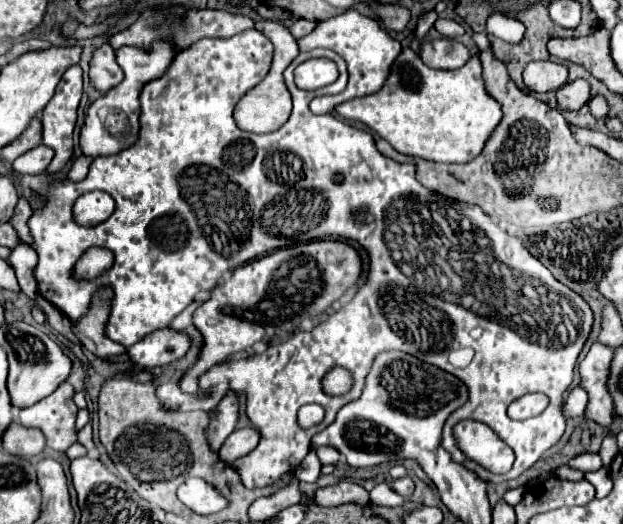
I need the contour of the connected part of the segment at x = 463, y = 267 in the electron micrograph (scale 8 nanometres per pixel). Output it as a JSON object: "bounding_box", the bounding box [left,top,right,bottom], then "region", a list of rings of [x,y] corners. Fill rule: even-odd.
{"bounding_box":[28,28,592,488],"region":[[[255,28],[226,40],[204,38],[178,52],[166,74],[142,88],[142,132],[138,144],[114,156],[94,158],[90,172],[82,182],[66,180],[58,184],[54,190],[50,190],[50,202],[44,202],[44,206],[36,210],[28,222],[34,238],[32,248],[40,256],[34,270],[40,294],[74,322],[90,310],[96,290],[102,286],[112,286],[112,318],[108,318],[106,336],[128,348],[146,334],[168,326],[188,304],[192,304],[198,292],[212,290],[226,270],[234,270],[248,260],[260,258],[290,244],[322,240],[326,236],[352,238],[366,248],[370,256],[370,272],[366,284],[358,288],[354,298],[344,308],[328,316],[310,332],[296,332],[288,342],[270,346],[264,354],[214,366],[203,374],[198,394],[183,393],[176,382],[166,382],[156,388],[156,396],[166,408],[188,412],[210,410],[214,404],[218,404],[226,390],[246,392],[246,414],[258,428],[260,442],[250,454],[234,462],[234,470],[246,488],[264,488],[272,486],[284,474],[294,472],[310,452],[312,436],[330,426],[344,404],[360,398],[372,362],[380,352],[404,350],[418,356],[422,362],[434,364],[458,376],[470,388],[470,400],[450,416],[442,434],[442,444],[454,456],[454,460],[466,464],[474,472],[478,470],[478,476],[482,476],[486,482],[498,484],[518,478],[536,460],[540,460],[566,430],[562,402],[572,384],[578,354],[592,332],[592,308],[582,296],[558,282],[518,238],[508,236],[478,206],[456,202],[424,188],[414,178],[414,164],[398,164],[382,156],[368,130],[346,126],[332,114],[312,114],[308,104],[314,96],[340,94],[346,88],[346,62],[336,52],[318,48],[296,56],[286,68],[284,80],[292,94],[294,108],[288,122],[280,130],[262,136],[240,130],[232,118],[232,110],[244,92],[256,86],[268,74],[272,54],[272,42]],[[310,58],[330,58],[336,62],[340,76],[332,84],[332,90],[306,92],[294,86],[294,68]],[[216,176],[222,176],[224,182],[216,180]],[[92,190],[108,192],[116,202],[116,210],[106,222],[84,228],[72,220],[72,206],[78,196]],[[92,246],[110,248],[114,252],[114,268],[110,268],[102,280],[94,280],[94,284],[74,284],[74,280],[70,280],[70,268],[74,266],[74,260],[78,260],[78,256]],[[458,348],[474,350],[474,358],[464,368],[456,368],[448,360],[450,352]],[[332,366],[344,366],[354,374],[354,388],[344,396],[328,396],[322,392],[320,380]],[[530,392],[548,394],[550,412],[542,412],[540,416],[524,422],[508,418],[508,406],[516,398]],[[310,402],[318,402],[326,410],[326,418],[324,422],[304,430],[296,422],[296,412],[302,404]],[[468,418],[486,422],[496,434],[506,434],[506,444],[516,454],[512,472],[492,474],[490,470],[484,470],[480,464],[472,462],[458,448],[454,426],[458,420]]]}

